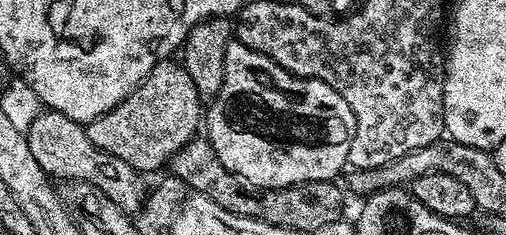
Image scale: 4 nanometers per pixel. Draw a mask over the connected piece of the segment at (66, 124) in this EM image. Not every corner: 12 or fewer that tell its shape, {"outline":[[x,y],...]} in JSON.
{"outline":[[44,109],[26,134],[53,180],[86,181],[135,216],[143,178]]}

